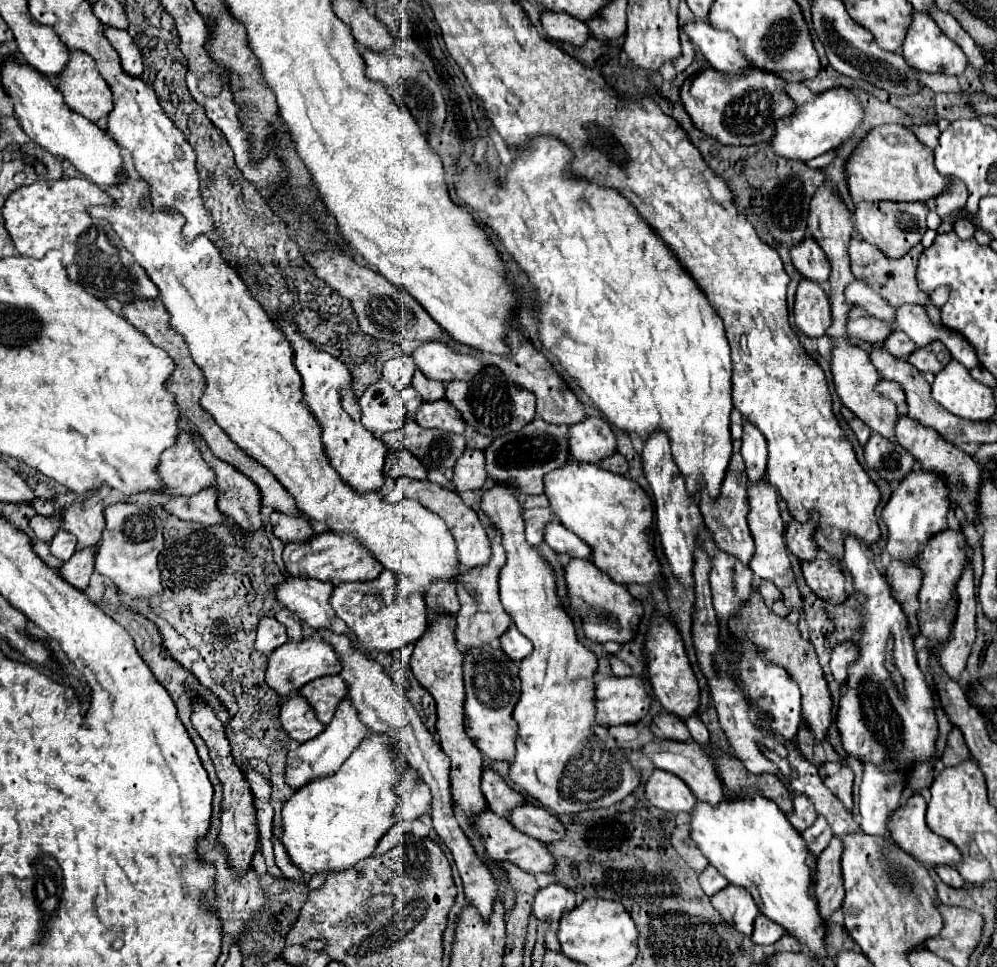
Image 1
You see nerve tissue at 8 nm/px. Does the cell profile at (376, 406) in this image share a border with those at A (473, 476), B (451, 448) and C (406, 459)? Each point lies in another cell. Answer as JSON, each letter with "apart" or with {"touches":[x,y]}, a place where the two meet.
{"A":"apart","B":{"touches":[396,429]},"C":"apart"}

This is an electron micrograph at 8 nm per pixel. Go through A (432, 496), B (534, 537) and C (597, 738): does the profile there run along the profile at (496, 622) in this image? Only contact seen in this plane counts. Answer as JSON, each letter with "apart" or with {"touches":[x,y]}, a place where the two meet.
{"A":{"touches":[490,553]},"B":"apart","C":{"touches":[499,574]}}

